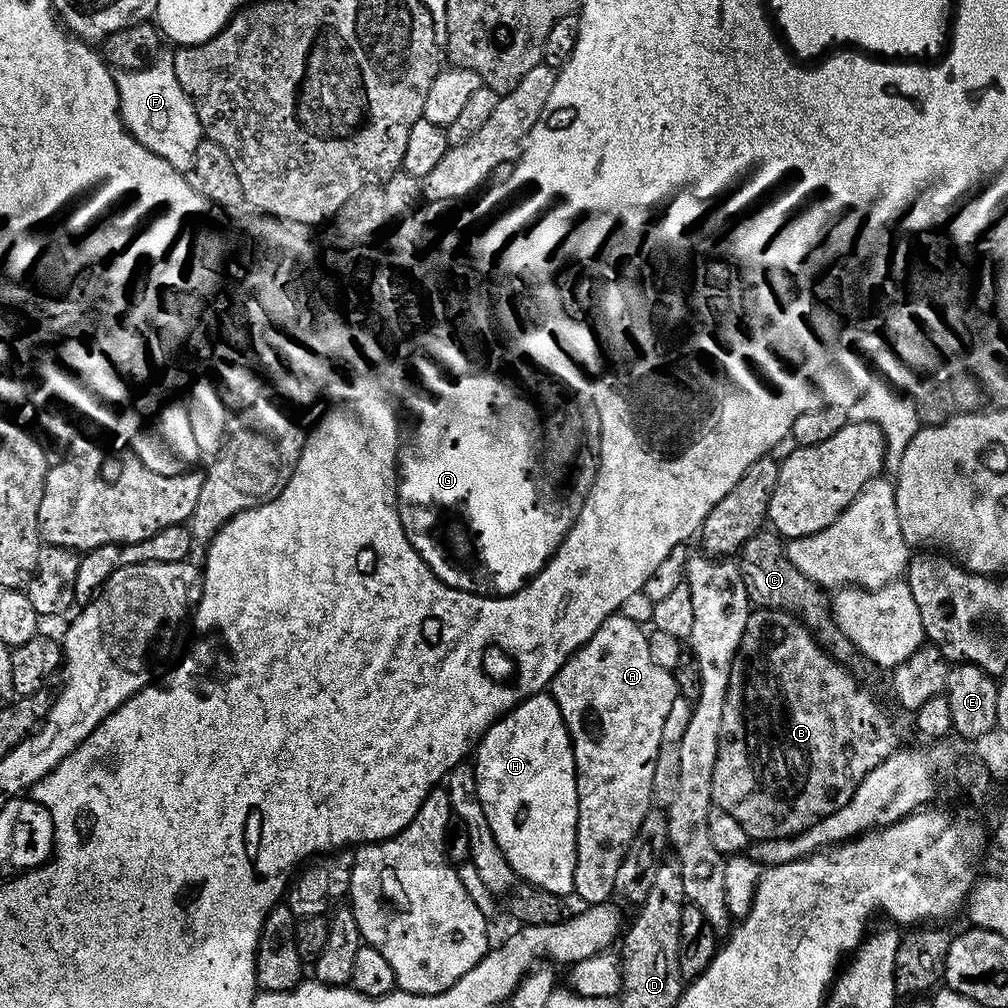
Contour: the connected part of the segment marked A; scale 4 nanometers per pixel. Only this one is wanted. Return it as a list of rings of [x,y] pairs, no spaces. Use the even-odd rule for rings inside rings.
[[[619,614],[606,618],[606,622],[602,622],[602,626],[598,626],[598,630],[594,630],[592,637],[561,666],[550,685],[550,694],[554,698],[554,702],[558,702],[558,710],[568,727],[568,737],[572,740],[572,753],[574,754],[574,762],[576,763],[578,822],[576,823],[574,892],[577,897],[580,895],[584,899],[583,903],[585,905],[603,904],[615,893],[614,878],[618,874],[618,866],[622,866],[624,852],[630,846],[634,834],[638,834],[638,826],[642,826],[642,818],[646,818],[646,814],[654,804],[652,783],[654,782],[655,762],[658,758],[660,743],[662,742],[662,732],[666,716],[670,714],[670,706],[674,706],[674,698],[678,693],[675,678],[673,678],[671,671],[654,662],[654,659],[650,656],[648,635],[649,633],[641,625],[630,622],[630,618]]]

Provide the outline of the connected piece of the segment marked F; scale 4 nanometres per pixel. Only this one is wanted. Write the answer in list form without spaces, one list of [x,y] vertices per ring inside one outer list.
[[[171,59],[159,60],[149,63],[147,68],[124,70],[116,76],[120,116],[130,135],[142,142],[142,146],[166,158],[166,162],[170,162],[178,171],[187,173],[192,166],[194,150],[198,150],[202,139],[198,114],[192,99],[184,93],[174,74]]]

